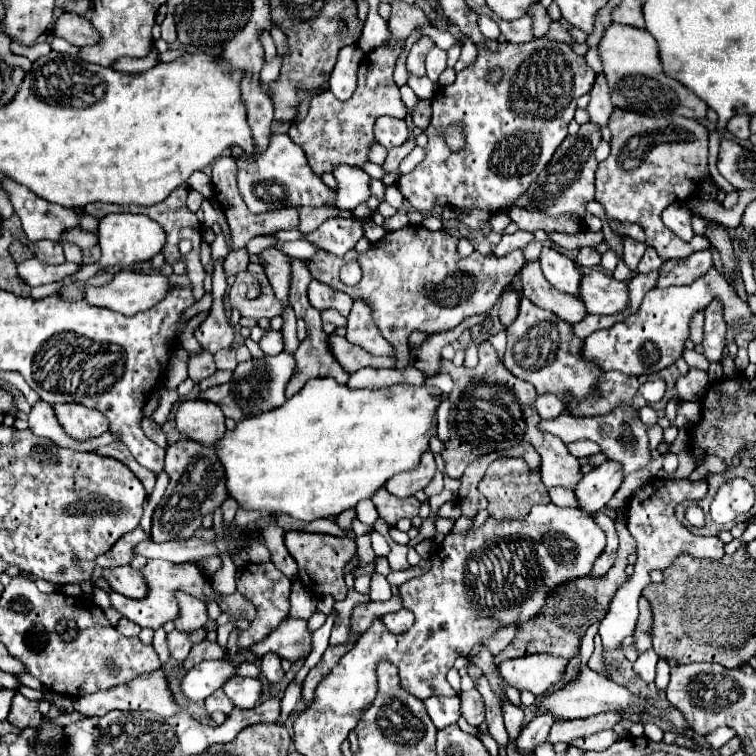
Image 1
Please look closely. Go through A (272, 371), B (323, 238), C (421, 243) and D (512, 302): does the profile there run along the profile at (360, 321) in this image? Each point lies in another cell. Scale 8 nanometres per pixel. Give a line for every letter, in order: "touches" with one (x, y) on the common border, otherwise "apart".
A: apart
B: apart
C: touches (375, 324)
D: apart

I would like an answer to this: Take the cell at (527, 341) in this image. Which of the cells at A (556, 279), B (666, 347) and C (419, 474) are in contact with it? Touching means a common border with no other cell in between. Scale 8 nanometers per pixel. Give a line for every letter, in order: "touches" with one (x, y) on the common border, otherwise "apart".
A: apart
B: touches (588, 360)
C: apart

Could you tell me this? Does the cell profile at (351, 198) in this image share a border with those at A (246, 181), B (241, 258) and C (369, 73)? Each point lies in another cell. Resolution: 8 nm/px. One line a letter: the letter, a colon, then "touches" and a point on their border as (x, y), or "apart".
A: touches (335, 198)
B: apart
C: touches (346, 164)

